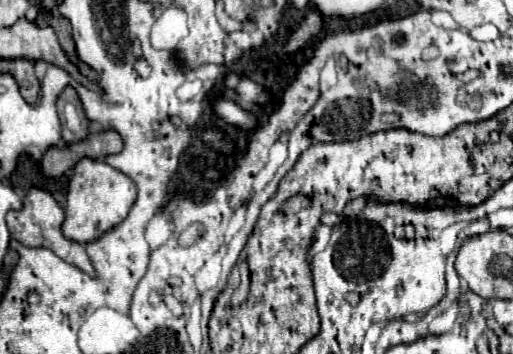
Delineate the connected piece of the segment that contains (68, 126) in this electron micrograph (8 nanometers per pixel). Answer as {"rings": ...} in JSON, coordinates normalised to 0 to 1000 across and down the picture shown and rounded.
{"rings":[[[129,249],[111,282],[111,316],[115,339],[121,339],[121,395],[125,407],[156,401],[172,384],[173,342],[144,249]]]}

